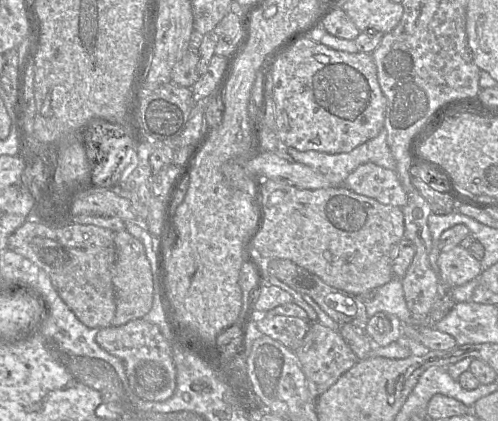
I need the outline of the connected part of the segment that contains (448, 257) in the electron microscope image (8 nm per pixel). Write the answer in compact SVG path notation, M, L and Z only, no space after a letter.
M460 245L441 250L437 265L441 286L445 288L462 286L482 272L480 261Z

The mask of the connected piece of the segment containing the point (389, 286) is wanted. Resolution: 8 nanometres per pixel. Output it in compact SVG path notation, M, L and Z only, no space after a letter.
M401 279L391 281L376 289L375 296L364 303L368 318L376 313L386 312L397 316L404 324L412 323L411 313L407 307Z

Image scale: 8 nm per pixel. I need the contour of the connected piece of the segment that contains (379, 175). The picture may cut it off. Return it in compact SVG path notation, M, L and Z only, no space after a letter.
M374 163L358 166L348 175L344 186L385 205L402 208L407 203L407 195L397 173Z

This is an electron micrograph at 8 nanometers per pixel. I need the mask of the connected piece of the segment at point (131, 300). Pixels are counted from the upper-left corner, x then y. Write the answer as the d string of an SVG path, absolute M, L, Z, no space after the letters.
M128 231L115 232L116 264L112 283L115 293L116 312L112 326L122 326L131 320L143 318L152 308L153 275L144 245Z

